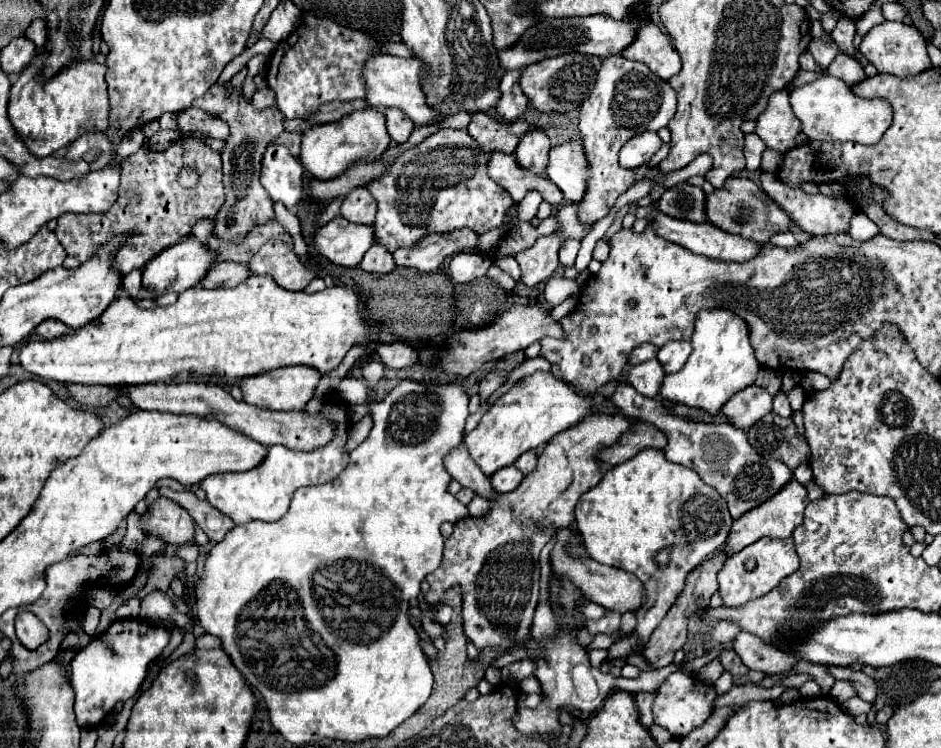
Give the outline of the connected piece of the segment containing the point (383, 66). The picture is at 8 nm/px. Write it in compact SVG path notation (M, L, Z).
M374 55L364 63L362 69L362 77L366 83L366 103L370 107L396 107L400 111L404 111L414 125L422 127L422 125L434 125L440 121L440 115L434 113L434 109L428 109L426 105L426 95L422 93L422 85L418 79L420 73L418 61L414 59L402 59L402 57L392 57L392 55Z

